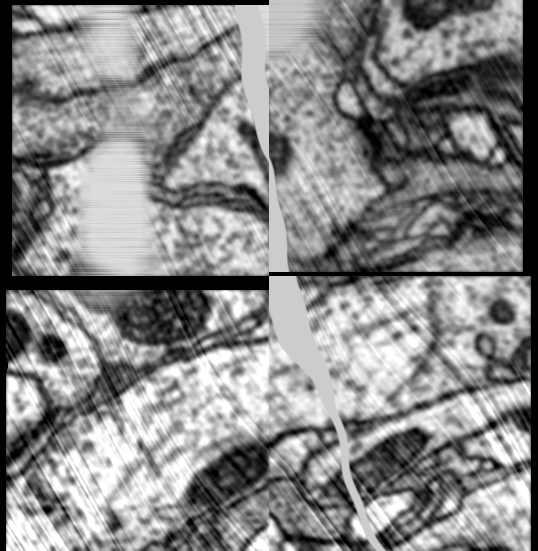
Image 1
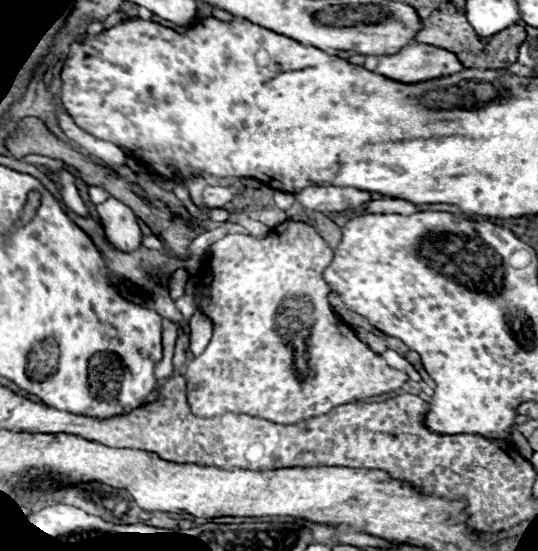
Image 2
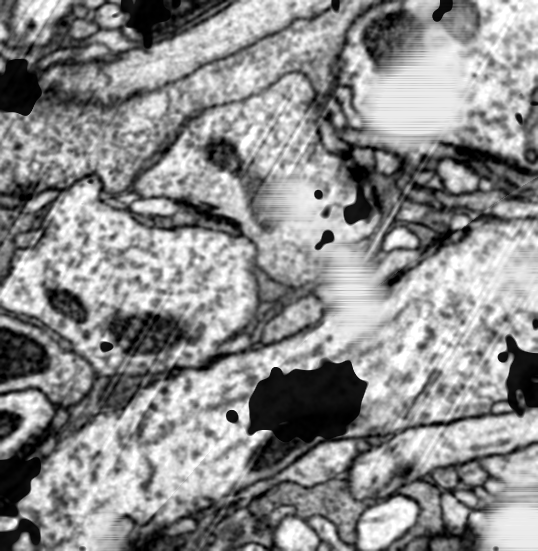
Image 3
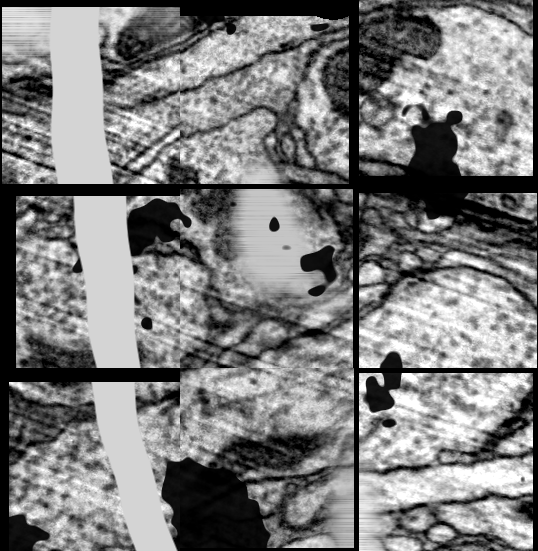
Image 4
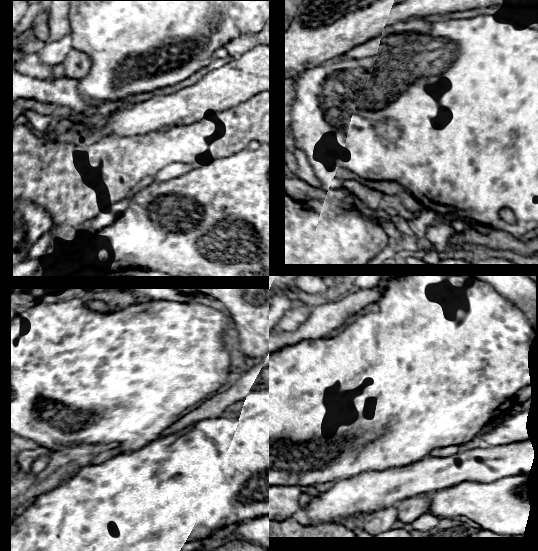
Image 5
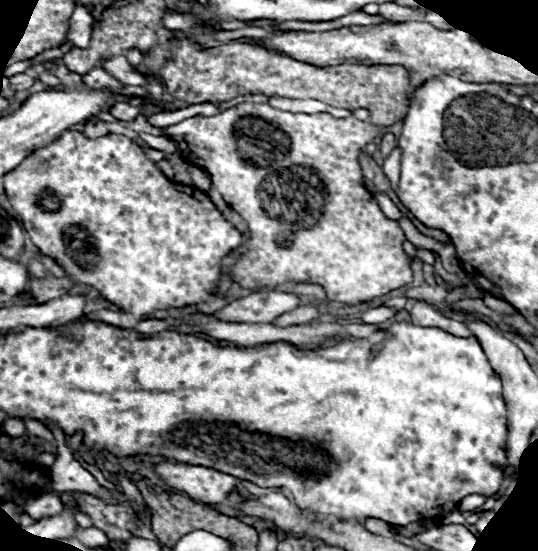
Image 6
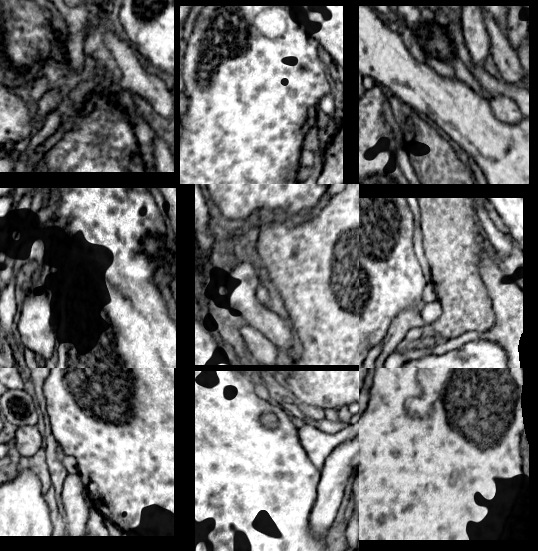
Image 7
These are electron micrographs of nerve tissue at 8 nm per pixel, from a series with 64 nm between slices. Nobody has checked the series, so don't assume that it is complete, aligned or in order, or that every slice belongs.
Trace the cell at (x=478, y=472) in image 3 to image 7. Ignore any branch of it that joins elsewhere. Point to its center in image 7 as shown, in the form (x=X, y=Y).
(x=28, y=440)

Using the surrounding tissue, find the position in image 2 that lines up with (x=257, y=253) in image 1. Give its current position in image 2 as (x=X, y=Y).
(x=349, y=264)

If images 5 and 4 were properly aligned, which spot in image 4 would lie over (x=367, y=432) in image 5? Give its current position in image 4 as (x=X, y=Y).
(x=366, y=431)

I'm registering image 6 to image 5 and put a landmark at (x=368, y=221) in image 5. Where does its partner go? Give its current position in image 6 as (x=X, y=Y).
(x=401, y=258)

